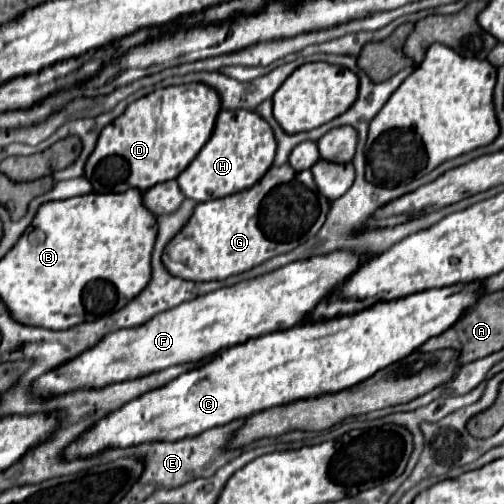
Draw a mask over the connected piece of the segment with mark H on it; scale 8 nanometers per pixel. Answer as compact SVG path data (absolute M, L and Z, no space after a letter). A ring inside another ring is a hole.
M221 112L217 116L213 136L189 168L177 176L177 184L187 198L197 202L225 198L257 184L257 180L261 180L261 176L265 176L273 166L275 154L277 140L273 136L273 128L269 128L263 116L257 116L257 112Z

